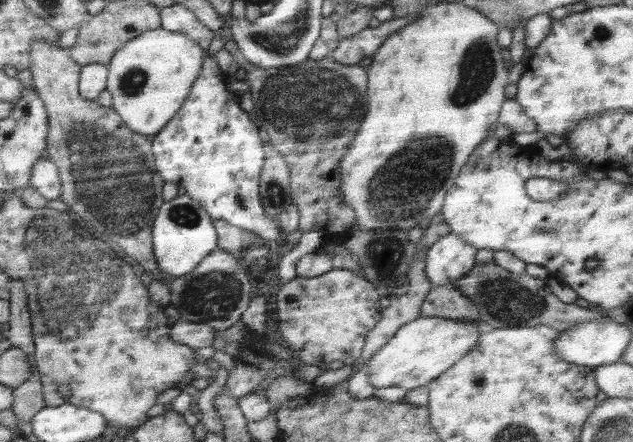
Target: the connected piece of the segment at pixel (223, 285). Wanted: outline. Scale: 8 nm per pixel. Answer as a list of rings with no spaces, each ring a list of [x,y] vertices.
[[[211,251],[198,267],[182,277],[173,277],[169,291],[172,291],[169,305],[174,305],[180,313],[178,321],[204,323],[214,330],[225,331],[241,320],[241,315],[249,306],[254,290],[245,271],[234,255],[227,251]]]

